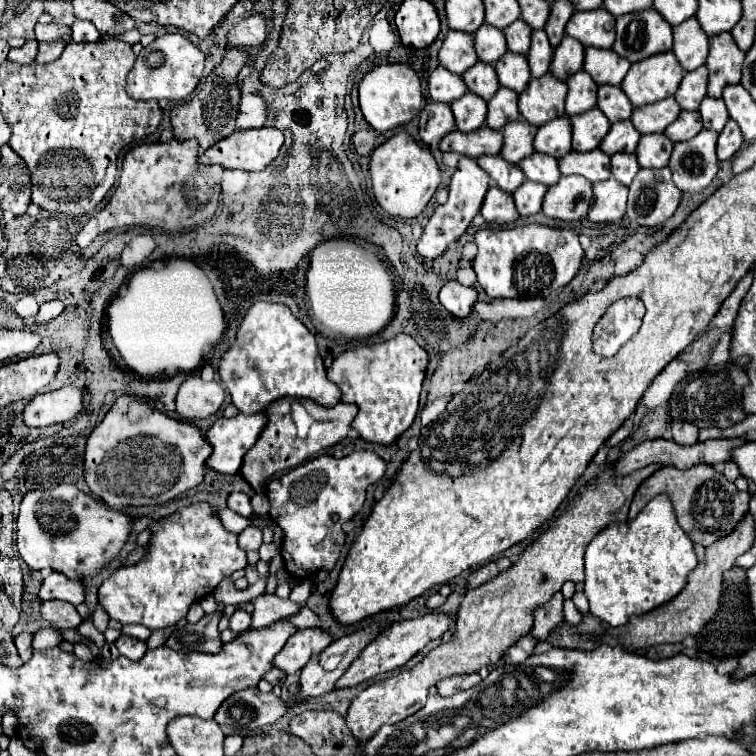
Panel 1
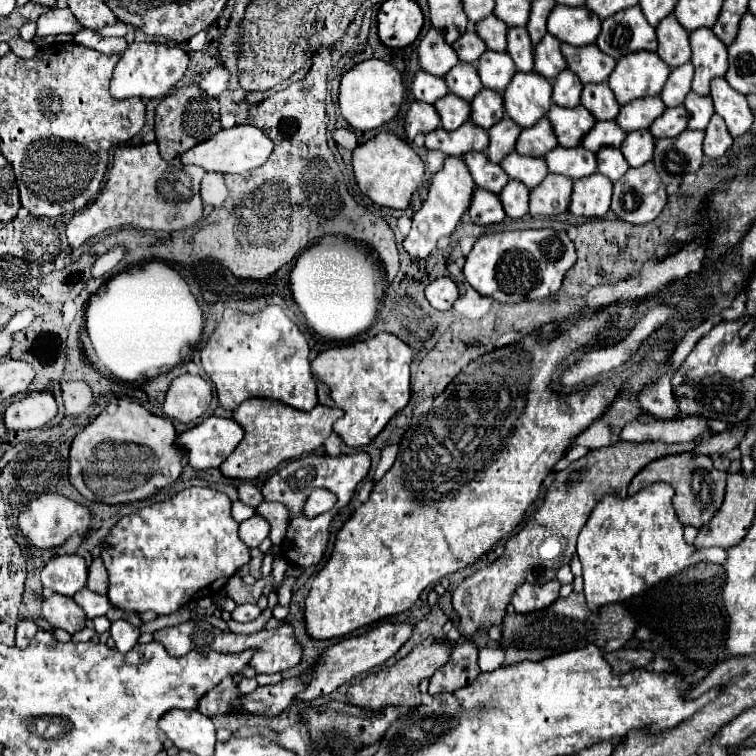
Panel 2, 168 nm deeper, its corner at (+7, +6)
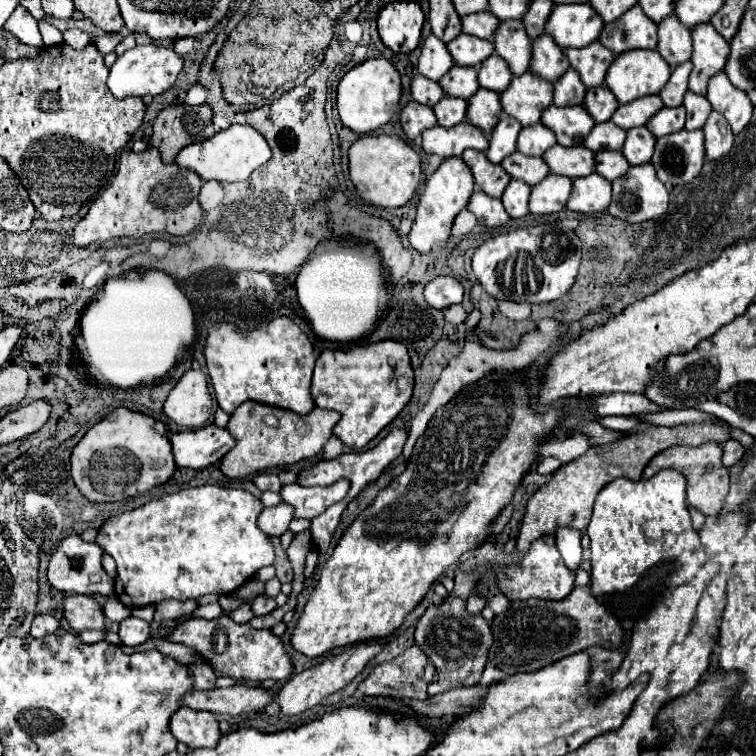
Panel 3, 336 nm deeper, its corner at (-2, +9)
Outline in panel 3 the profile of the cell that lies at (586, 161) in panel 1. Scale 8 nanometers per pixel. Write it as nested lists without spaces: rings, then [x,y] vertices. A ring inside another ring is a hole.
[[[554,145],[544,153],[544,161],[548,163],[552,173],[566,175],[570,179],[586,177],[594,173],[594,167],[596,167],[594,153],[582,145],[574,145],[574,147]]]

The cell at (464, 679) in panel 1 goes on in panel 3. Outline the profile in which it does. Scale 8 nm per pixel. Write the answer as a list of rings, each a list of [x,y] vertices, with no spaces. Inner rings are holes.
[[[448,599],[440,605],[430,605],[420,617],[416,625],[416,643],[436,667],[434,681],[428,685],[428,695],[438,695],[456,687],[474,687],[480,683],[492,645],[492,629],[482,615],[470,615],[464,601]]]

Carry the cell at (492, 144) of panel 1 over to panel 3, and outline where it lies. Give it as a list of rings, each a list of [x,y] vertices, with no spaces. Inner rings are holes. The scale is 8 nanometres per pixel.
[[[462,121],[454,127],[430,127],[422,133],[422,139],[422,149],[426,153],[436,153],[440,157],[460,157],[468,147],[476,151],[488,149],[486,135],[468,121]]]

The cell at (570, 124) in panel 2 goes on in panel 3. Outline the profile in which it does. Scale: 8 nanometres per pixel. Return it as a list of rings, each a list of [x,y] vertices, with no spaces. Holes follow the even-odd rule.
[[[582,105],[574,107],[548,107],[544,109],[544,115],[540,119],[544,125],[548,125],[554,135],[558,137],[558,143],[564,147],[582,145],[596,121],[588,115],[588,111]]]

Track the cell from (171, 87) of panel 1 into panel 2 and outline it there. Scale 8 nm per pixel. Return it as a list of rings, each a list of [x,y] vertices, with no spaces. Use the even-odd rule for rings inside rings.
[[[133,42],[121,54],[113,76],[111,76],[111,96],[117,100],[123,98],[163,98],[167,92],[183,78],[189,64],[189,56],[181,46],[153,44],[153,42]]]

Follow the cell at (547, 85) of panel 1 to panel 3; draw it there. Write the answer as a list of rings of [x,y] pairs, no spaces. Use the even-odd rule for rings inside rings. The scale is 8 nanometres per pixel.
[[[532,71],[518,75],[512,79],[508,89],[500,95],[502,109],[518,119],[524,127],[540,121],[540,115],[546,107],[552,105],[554,85],[536,77]]]

